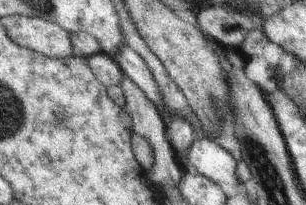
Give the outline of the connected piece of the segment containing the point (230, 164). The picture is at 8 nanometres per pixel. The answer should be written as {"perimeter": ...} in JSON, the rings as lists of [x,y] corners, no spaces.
{"perimeter":[[[199,136],[188,153],[188,160],[191,169],[203,173],[215,184],[242,185],[236,174],[238,161],[213,139]]]}

